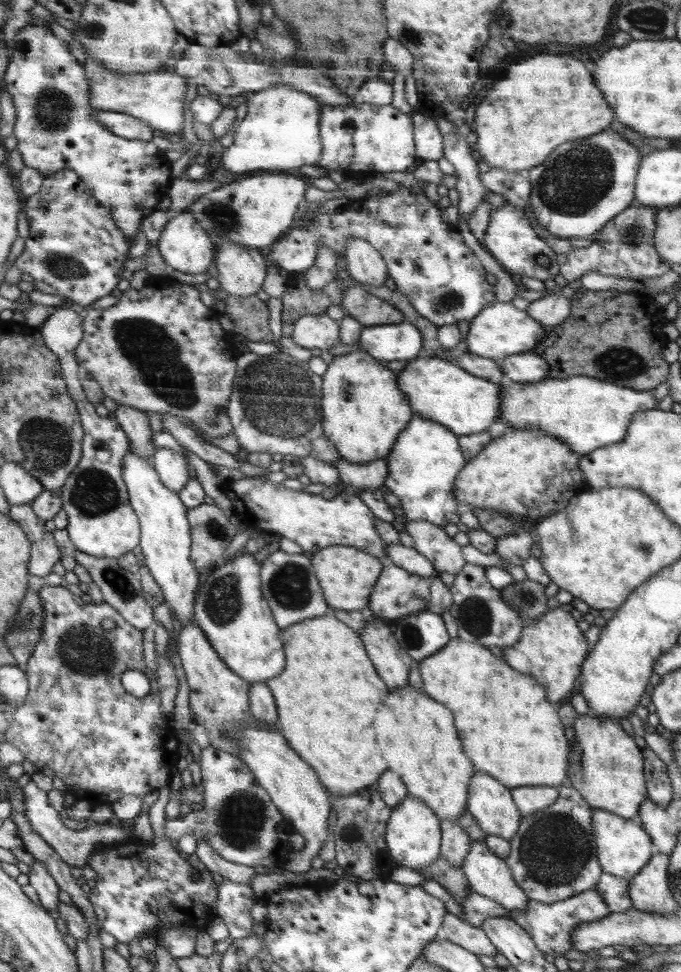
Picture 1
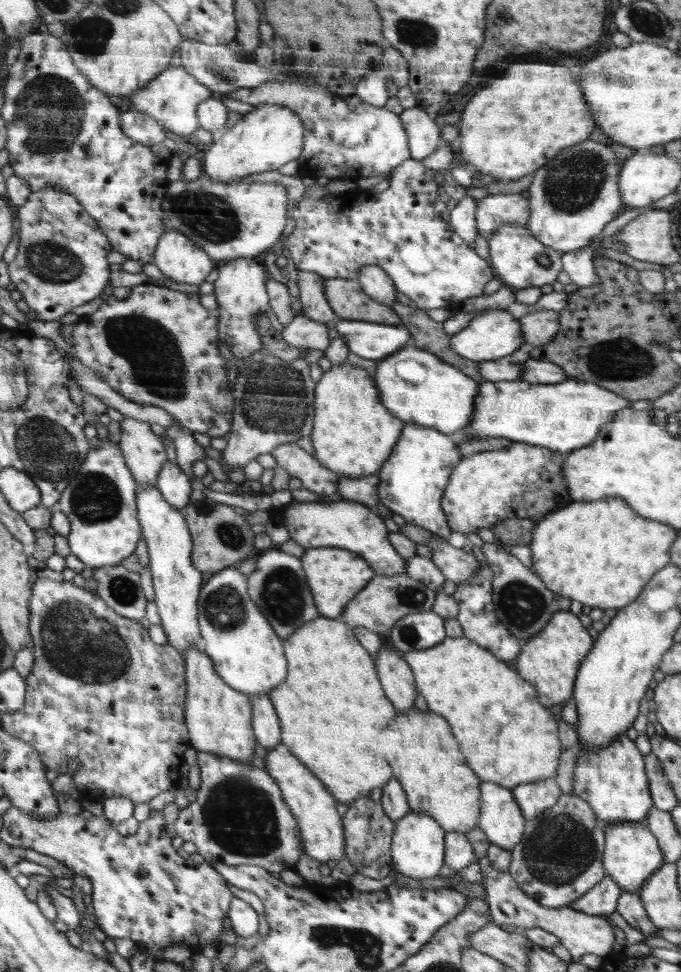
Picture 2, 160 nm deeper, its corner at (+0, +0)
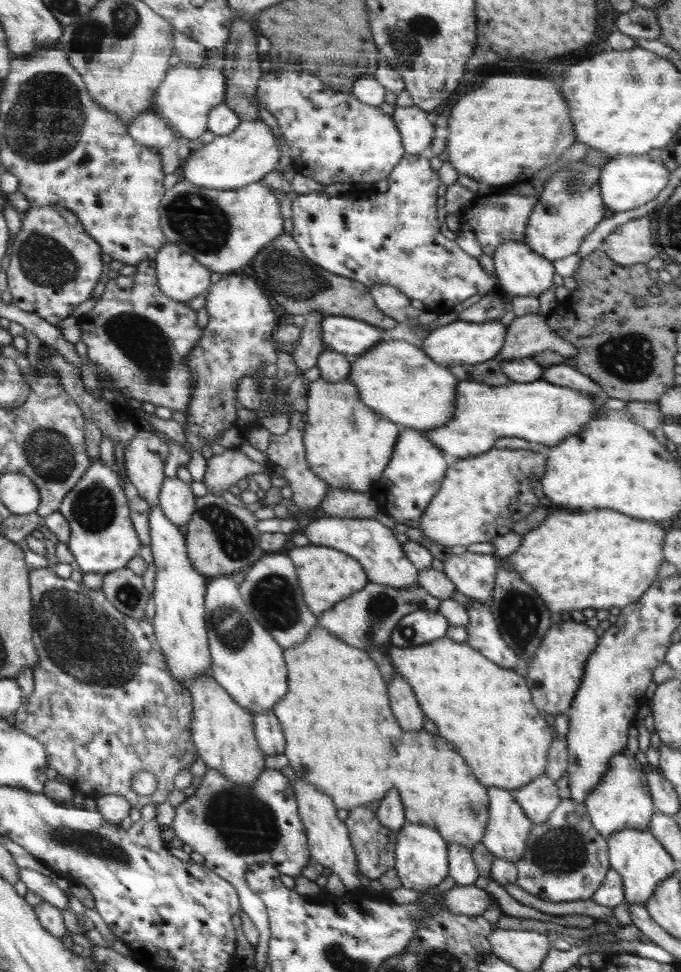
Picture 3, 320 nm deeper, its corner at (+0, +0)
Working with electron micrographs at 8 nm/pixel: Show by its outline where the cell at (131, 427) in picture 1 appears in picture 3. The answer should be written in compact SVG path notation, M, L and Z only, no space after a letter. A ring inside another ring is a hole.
M140 430L125 449L127 480L137 488L138 495L149 507L159 504L168 455L168 445L154 433L144 430Z

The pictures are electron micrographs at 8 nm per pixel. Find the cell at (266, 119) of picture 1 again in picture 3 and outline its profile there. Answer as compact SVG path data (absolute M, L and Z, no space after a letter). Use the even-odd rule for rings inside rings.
M241 121L234 132L226 136L216 136L196 154L190 154L188 162L180 169L180 180L216 190L245 187L248 184L258 183L264 176L274 171L280 157L274 133L264 121Z

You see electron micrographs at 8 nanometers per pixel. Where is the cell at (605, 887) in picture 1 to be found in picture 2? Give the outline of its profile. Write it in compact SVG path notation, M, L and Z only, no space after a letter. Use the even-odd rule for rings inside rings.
M622 891L617 902L617 911L632 928L640 930L644 936L655 937L661 928L656 928L646 914L638 892Z

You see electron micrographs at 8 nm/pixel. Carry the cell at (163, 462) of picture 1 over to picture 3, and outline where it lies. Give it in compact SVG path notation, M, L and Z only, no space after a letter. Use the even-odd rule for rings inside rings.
M166 477L159 492L162 513L178 528L189 523L197 511L197 497L192 493L190 483L175 477Z

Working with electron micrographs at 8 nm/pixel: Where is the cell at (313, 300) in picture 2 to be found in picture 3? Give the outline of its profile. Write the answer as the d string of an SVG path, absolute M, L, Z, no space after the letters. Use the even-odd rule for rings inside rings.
M310 311L305 315L306 326L301 332L301 338L296 341L293 359L302 373L316 366L318 357L326 346L323 344L320 321L326 316L322 311Z

